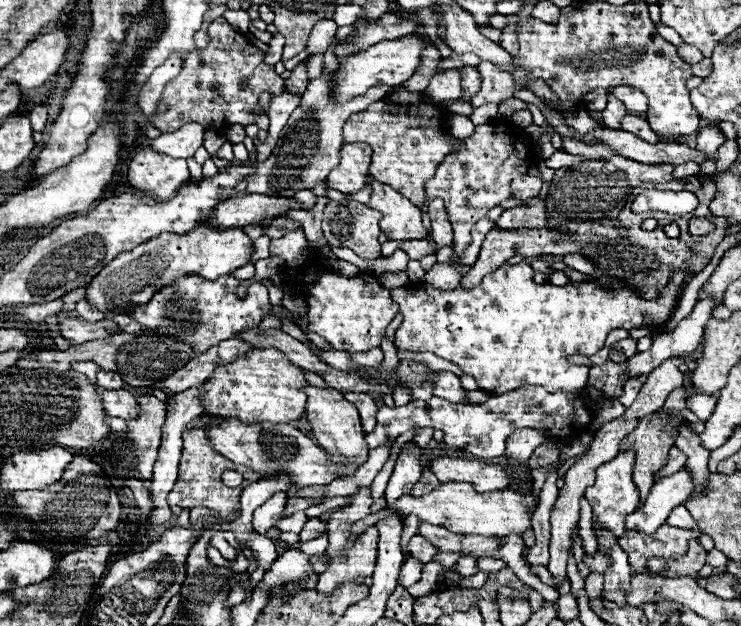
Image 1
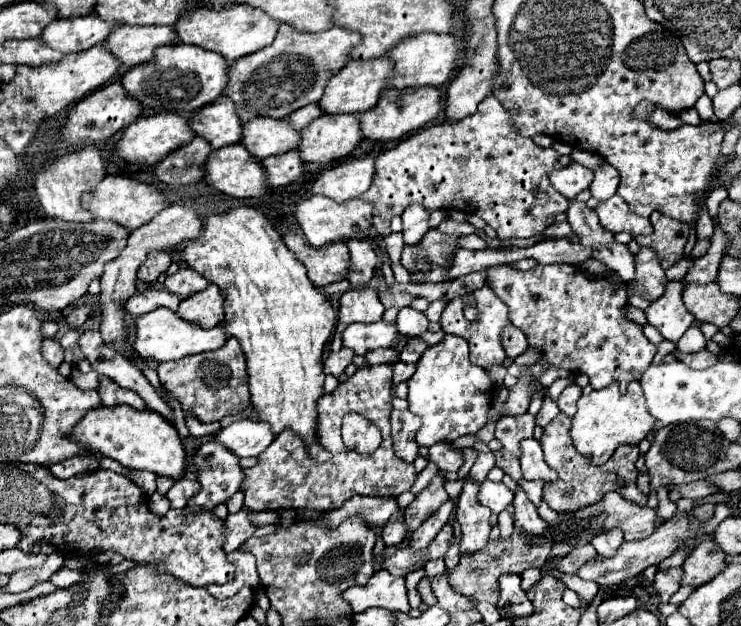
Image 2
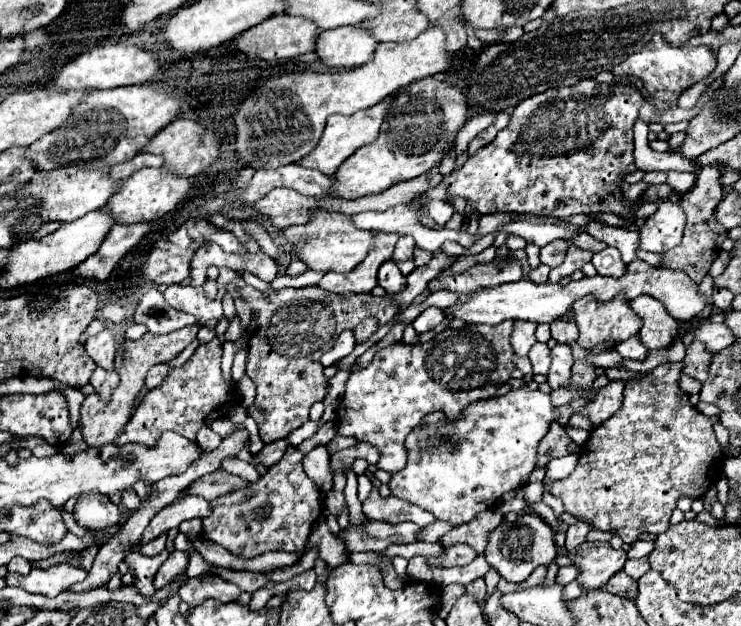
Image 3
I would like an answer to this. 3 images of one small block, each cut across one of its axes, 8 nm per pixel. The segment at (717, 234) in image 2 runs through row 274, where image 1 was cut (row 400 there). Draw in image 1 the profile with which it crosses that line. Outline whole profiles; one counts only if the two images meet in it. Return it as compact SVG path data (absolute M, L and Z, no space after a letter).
M702 394L702 396L688 396L686 398L686 408L692 410L702 422L706 422L712 416L712 412L714 412L716 400L718 400L716 396L706 396L706 394Z

